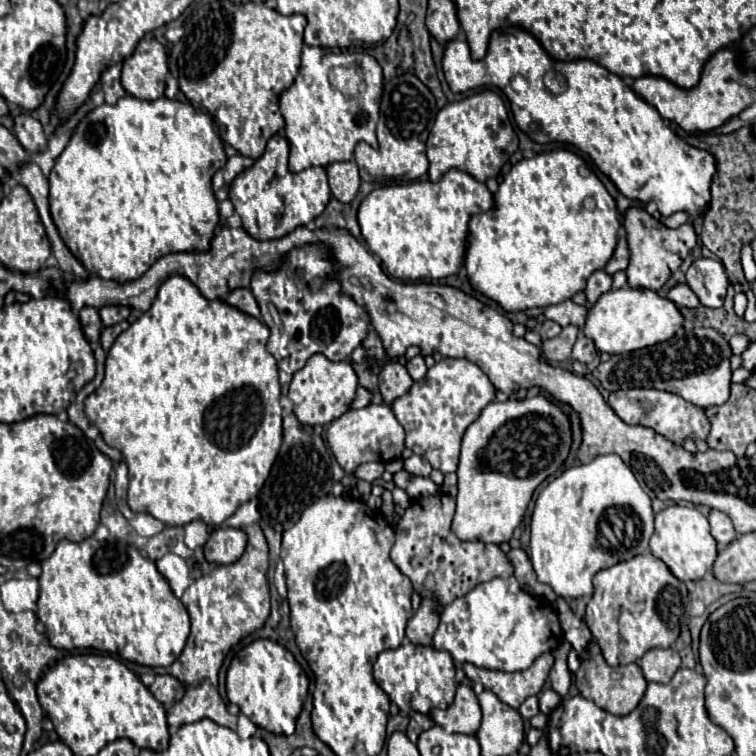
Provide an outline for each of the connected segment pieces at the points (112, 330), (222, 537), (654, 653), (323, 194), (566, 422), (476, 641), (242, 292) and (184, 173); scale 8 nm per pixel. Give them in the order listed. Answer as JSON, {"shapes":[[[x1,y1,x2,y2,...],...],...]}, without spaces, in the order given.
{"shapes":[[[124,320,124,322,118,322,118,324,110,326,110,328,104,328,104,330,102,330,102,336,100,336,102,348,108,352,110,346,112,346,112,342,114,342,126,328,128,328,128,322,126,322,126,320]],[[216,528,206,546,204,556,208,562,216,564,234,564,246,550,246,532,242,528]],[[672,648,648,650,640,660,644,678,648,682,660,682,660,684,668,684,672,680,672,676,676,674,676,670,680,668,680,664,682,664,682,660,680,660,678,652,674,652]],[[284,134,270,138,262,158,252,168,244,170,230,184,230,202,236,214,242,218,242,228,256,240,274,240,290,234,298,226,306,226,320,216,330,200,330,186,326,170,320,166,306,168,300,174,288,170,288,140]],[[544,394,534,398,516,400,510,398,506,402,490,402,478,420,474,420,464,434,460,464,458,464,458,496,456,496,456,516,452,522,452,530,460,540,480,540,502,544,512,538,514,528,522,522,522,516,528,508,528,502,534,490,554,474,562,462,566,460,572,446,572,428,570,418,550,402]],[[494,578,478,584,464,598,454,600,440,614,440,626,434,636,436,650,448,650,458,664,476,664,478,668,520,672,544,652,552,652,562,640,562,628,556,610,524,592,510,578]],[[236,288,234,292,230,292,226,296,226,302,230,306,234,306,234,308,238,308,238,310,250,314,250,316,254,316,254,318,260,318,258,304,256,304,256,300,254,300,254,296,252,296,252,292,248,288]],[[124,96,120,98,114,106,112,104,102,104,96,106,92,112,88,112,80,124,76,126,68,146,64,152,56,158,56,164,48,176,50,180,50,216,64,240,64,244,70,248,70,252,84,264,84,268,90,274,96,274,104,280,116,280,118,284,136,280,142,276,158,258,172,254,172,252,206,252,210,250,210,240,214,238,214,232,220,224,218,216,218,200,212,192,212,176,226,164,226,152,224,144,214,130,214,118,200,106,192,106,188,102,178,102,178,100,168,100,168,98,158,98,154,102,138,100,134,96]]]}

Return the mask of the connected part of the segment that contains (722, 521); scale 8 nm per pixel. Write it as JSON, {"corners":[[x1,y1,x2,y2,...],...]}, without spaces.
{"corners":[[712,510,708,520,710,520,710,526,712,526,712,536,716,538,716,542,720,546,726,546,736,538,736,530,732,526,732,520,724,512]]}

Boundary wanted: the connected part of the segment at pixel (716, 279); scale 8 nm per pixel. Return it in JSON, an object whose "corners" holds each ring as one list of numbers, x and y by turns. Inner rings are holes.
{"corners":[[714,258,694,260,686,272,686,284,698,296,700,304,708,308,722,308,728,288,724,264]]}

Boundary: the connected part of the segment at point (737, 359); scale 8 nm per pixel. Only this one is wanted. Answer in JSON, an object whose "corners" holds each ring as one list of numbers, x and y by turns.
{"corners":[[736,334,736,336,732,336,728,342,730,342,732,352,734,352,732,368,740,368,740,366,742,366,742,354,750,348,750,344,752,344,754,340,748,338,748,336,744,336,744,334]]}

